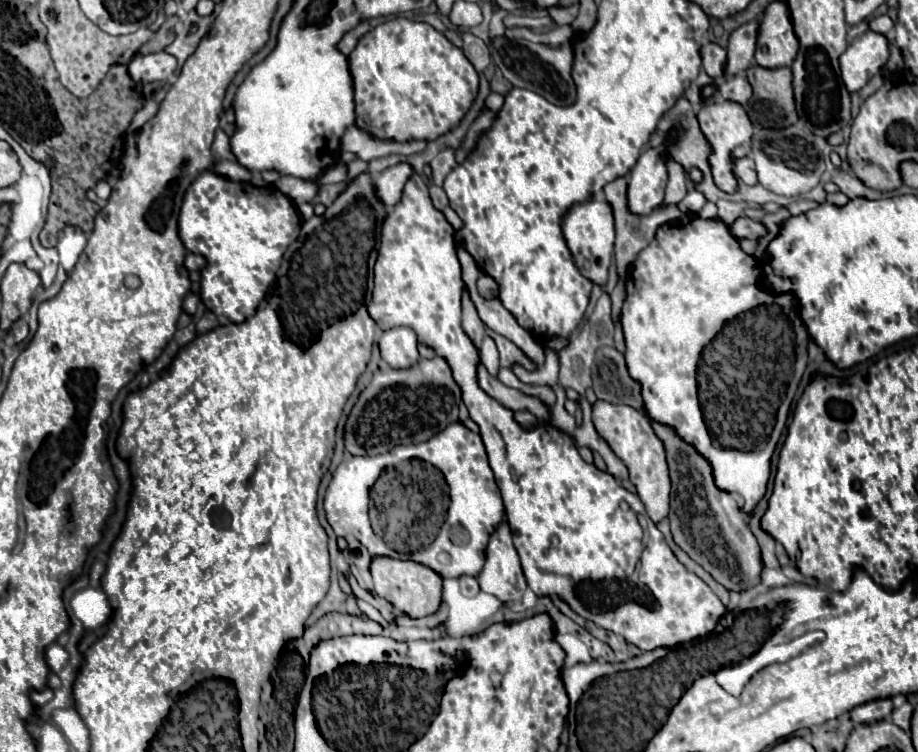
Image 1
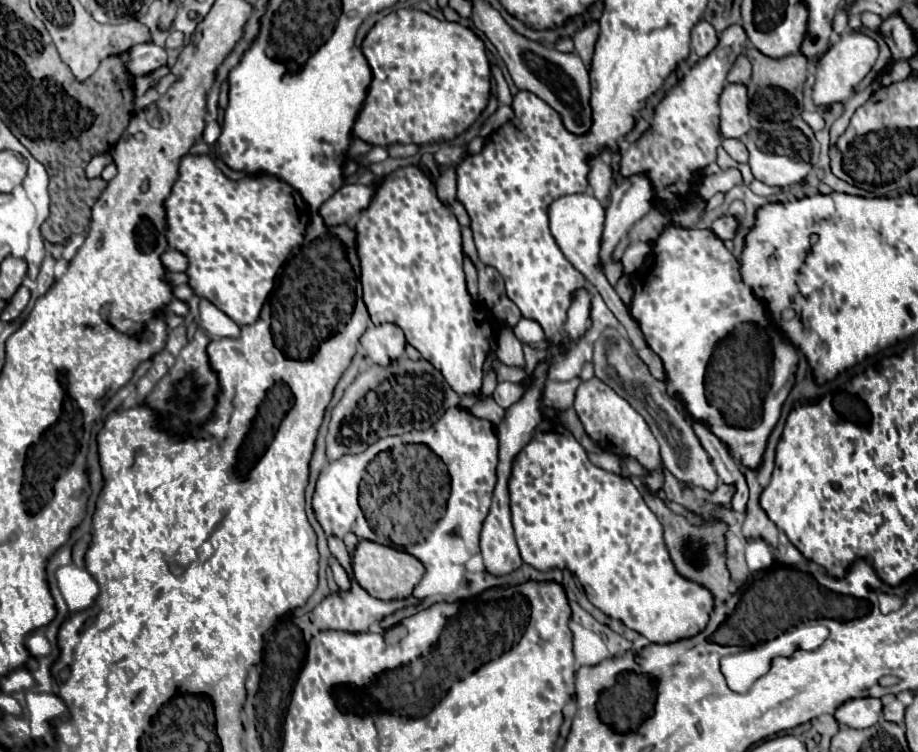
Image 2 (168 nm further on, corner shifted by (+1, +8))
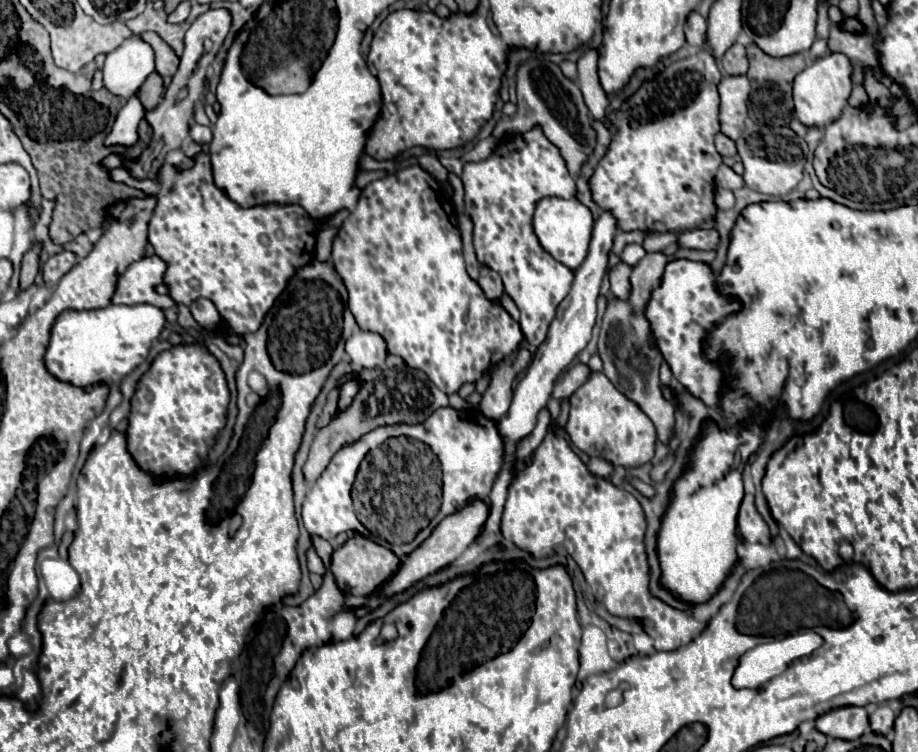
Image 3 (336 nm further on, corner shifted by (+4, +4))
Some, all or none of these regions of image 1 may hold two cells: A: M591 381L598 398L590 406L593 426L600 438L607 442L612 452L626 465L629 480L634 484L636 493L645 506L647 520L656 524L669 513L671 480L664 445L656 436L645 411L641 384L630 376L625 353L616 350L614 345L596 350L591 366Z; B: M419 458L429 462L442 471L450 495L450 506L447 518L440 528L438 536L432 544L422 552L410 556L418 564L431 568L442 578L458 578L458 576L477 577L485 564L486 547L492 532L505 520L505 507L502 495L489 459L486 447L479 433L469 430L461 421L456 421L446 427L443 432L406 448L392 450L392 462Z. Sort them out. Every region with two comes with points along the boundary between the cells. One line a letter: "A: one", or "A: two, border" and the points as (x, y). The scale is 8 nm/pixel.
A: two, border (598, 399), (630, 405), (648, 417)
B: one

